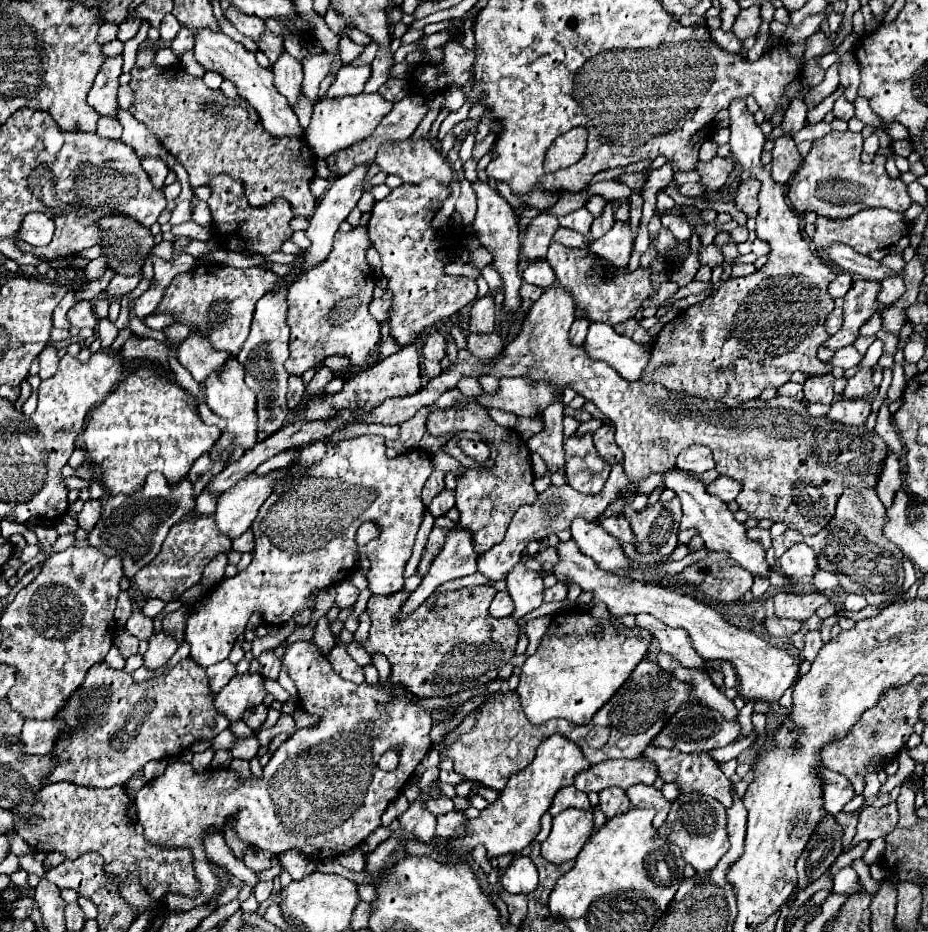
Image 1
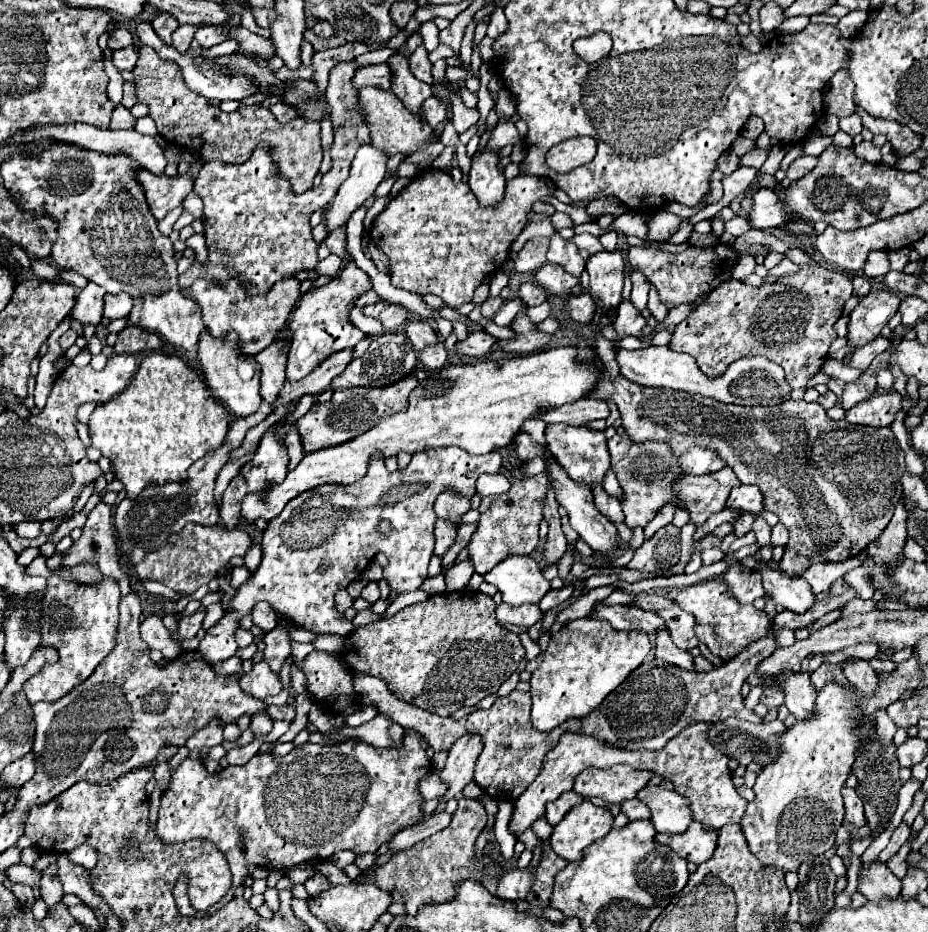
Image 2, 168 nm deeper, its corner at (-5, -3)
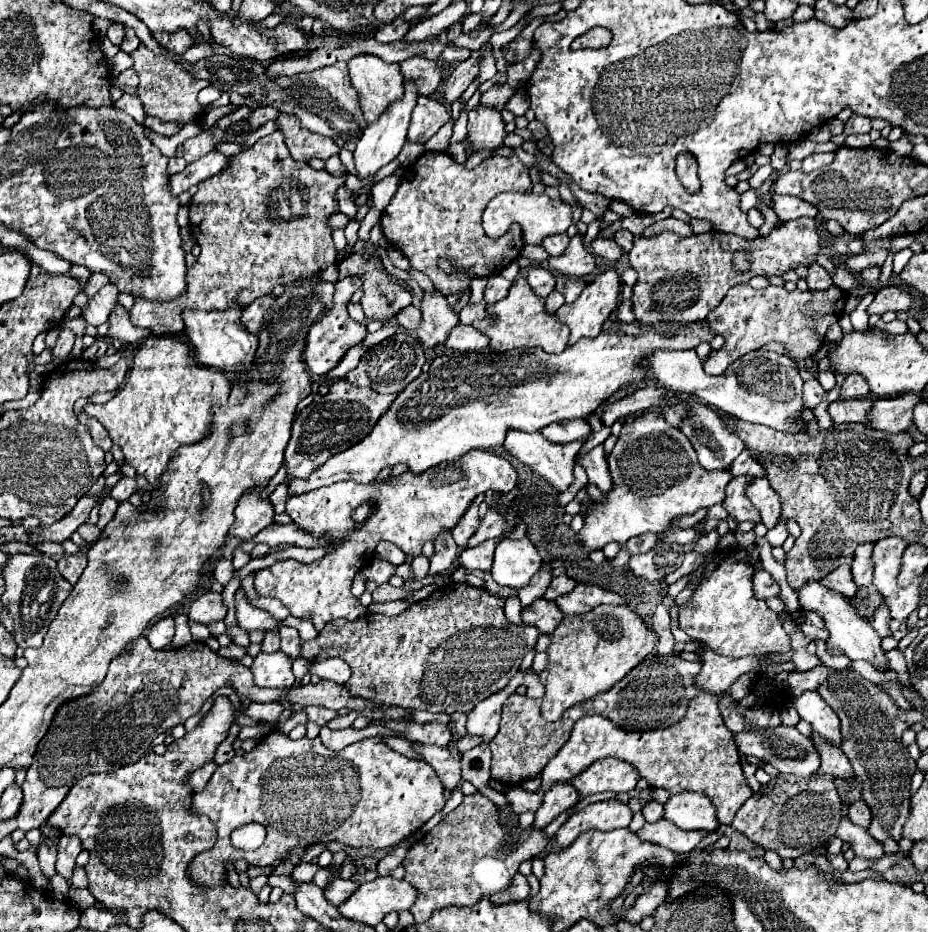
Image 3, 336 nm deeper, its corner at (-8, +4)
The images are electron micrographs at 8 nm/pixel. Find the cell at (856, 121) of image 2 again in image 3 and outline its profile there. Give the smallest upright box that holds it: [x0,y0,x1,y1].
[842,114,872,136]

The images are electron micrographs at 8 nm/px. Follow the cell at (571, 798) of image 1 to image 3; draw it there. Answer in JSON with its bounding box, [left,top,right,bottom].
[534,784,578,828]

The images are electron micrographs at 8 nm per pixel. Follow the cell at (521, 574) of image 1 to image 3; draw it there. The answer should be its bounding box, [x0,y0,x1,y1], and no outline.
[490,536,542,588]

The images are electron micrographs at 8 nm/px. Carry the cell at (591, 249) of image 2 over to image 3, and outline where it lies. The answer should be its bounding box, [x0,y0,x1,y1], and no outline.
[592,238,624,262]

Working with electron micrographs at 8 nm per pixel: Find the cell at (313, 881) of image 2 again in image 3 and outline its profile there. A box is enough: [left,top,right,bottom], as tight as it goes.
[324,878,360,906]

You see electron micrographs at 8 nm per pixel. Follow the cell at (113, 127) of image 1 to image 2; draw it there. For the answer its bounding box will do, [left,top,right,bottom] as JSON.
[109,105,135,129]

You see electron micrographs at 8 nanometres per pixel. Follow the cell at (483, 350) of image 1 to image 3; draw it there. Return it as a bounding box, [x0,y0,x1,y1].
[446,324,488,352]

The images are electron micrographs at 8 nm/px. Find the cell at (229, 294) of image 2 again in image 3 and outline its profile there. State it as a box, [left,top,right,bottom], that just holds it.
[242,294,274,334]

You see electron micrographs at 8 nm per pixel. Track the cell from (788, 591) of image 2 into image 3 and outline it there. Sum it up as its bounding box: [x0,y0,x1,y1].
[798,584,888,672]

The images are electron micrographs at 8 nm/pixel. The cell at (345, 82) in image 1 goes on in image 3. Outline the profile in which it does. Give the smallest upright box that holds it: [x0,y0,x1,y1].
[400,56,442,96]

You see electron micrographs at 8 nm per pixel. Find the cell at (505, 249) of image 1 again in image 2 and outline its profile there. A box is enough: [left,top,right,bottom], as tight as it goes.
[469,149,505,207]

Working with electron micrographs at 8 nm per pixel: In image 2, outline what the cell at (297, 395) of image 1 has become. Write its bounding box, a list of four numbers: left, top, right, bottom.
[229,404,289,461]

